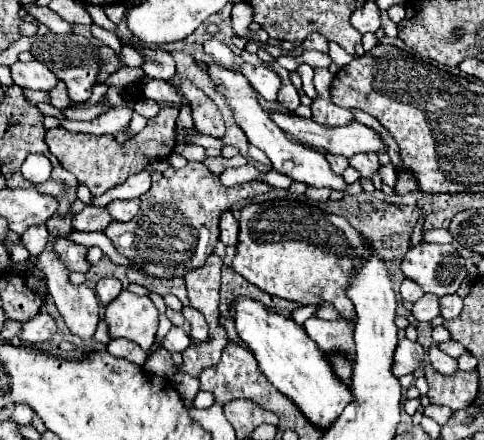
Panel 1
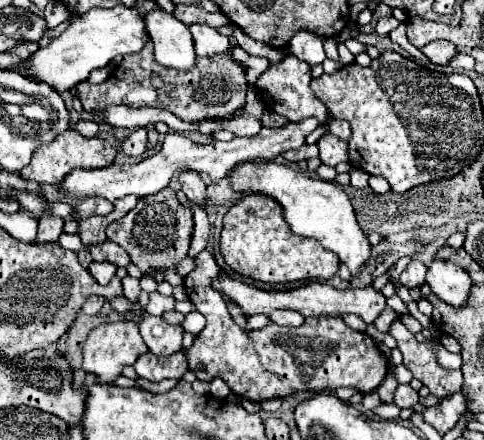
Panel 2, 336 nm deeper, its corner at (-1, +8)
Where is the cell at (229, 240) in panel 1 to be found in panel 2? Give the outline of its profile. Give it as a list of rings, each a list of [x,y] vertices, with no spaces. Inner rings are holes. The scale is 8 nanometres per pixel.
[[[184,170],[178,180],[180,180],[182,192],[186,194],[188,200],[194,200],[194,202],[198,202],[198,204],[204,204],[206,184],[202,182],[202,178],[200,178],[198,172],[194,172],[194,170]]]

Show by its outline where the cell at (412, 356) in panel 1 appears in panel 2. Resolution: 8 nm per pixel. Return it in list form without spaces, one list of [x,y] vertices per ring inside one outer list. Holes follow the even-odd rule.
[[[202,250],[196,256],[196,268],[184,278],[188,298],[206,318],[204,330],[196,336],[192,348],[186,350],[188,366],[198,380],[210,382],[222,376],[234,394],[252,402],[264,402],[276,396],[286,398],[296,392],[336,390],[340,386],[354,386],[366,394],[380,386],[388,372],[388,362],[366,332],[352,330],[340,318],[312,320],[298,328],[268,324],[256,332],[244,332],[230,318],[220,292],[212,292],[210,282],[218,272],[220,268],[214,256]]]

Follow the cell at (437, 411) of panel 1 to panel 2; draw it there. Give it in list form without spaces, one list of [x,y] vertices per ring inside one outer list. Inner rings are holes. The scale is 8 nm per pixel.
[[[398,386],[394,392],[394,404],[400,408],[412,408],[414,404],[418,404],[418,392],[410,386]]]

